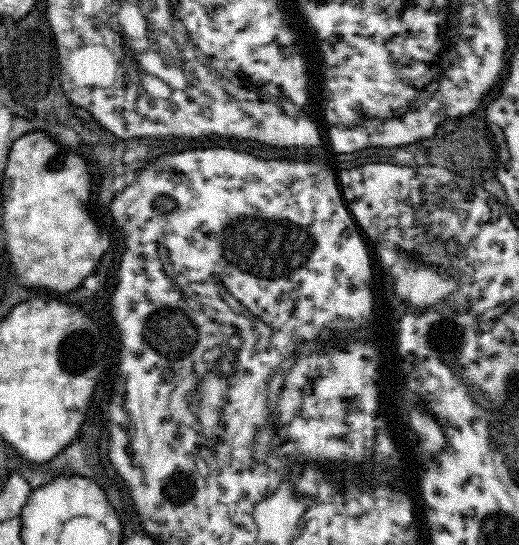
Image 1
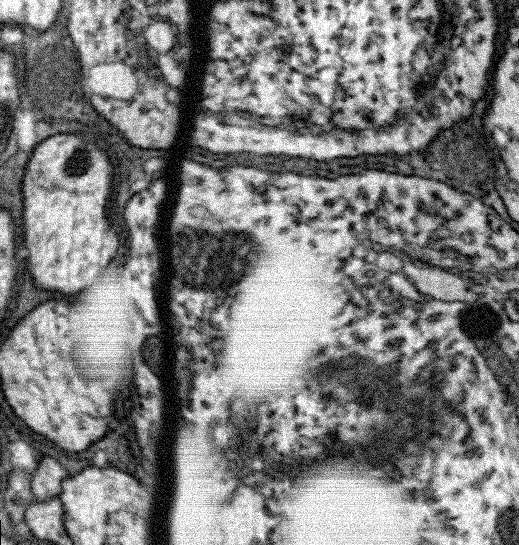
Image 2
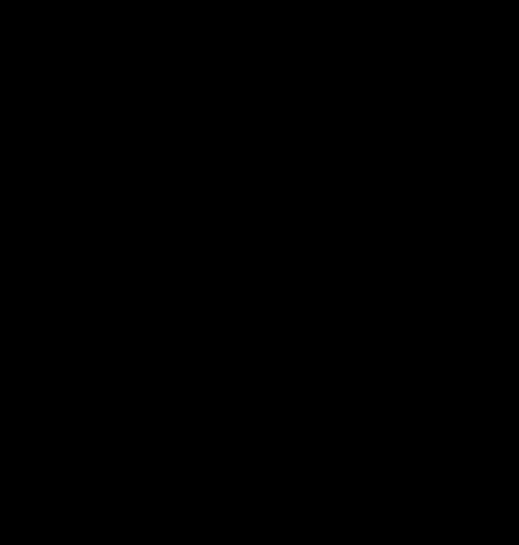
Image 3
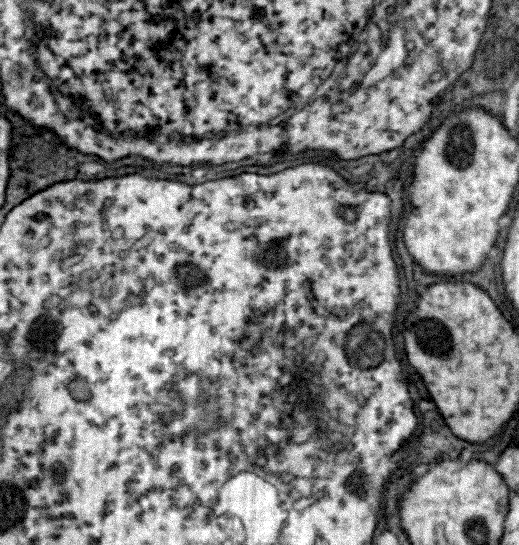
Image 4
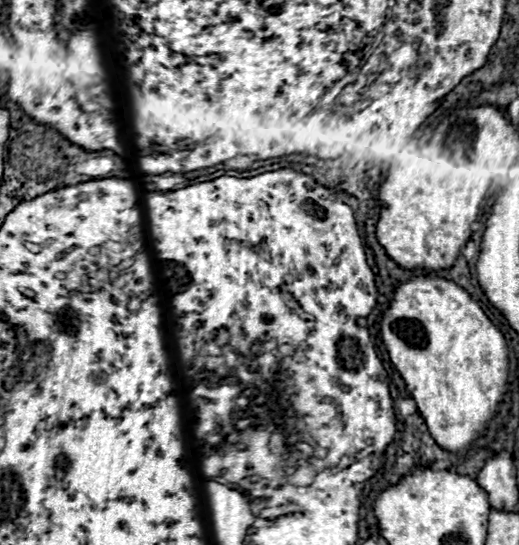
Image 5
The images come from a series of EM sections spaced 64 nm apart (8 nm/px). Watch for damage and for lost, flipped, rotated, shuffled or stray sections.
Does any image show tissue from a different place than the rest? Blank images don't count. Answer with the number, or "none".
none

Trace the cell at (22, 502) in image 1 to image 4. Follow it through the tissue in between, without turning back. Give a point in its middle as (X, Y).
(512, 466)

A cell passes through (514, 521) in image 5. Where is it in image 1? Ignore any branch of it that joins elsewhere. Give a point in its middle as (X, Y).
(4, 539)

